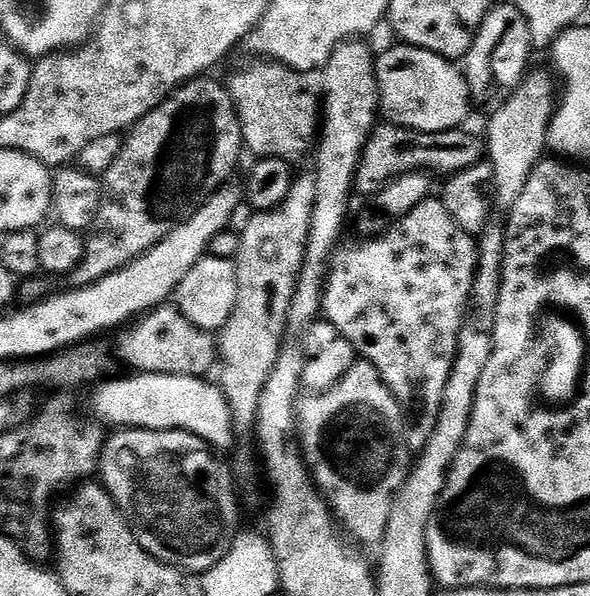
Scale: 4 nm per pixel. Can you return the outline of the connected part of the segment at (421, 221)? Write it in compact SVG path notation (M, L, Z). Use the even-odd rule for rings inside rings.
M440 198L424 200L411 214L390 223L384 232L358 241L358 244L346 243L333 253L321 294L321 310L324 319L351 342L358 357L379 370L401 407L410 453L420 454L435 431L443 390L455 362L459 326L477 273L477 242L447 214L447 206Z

